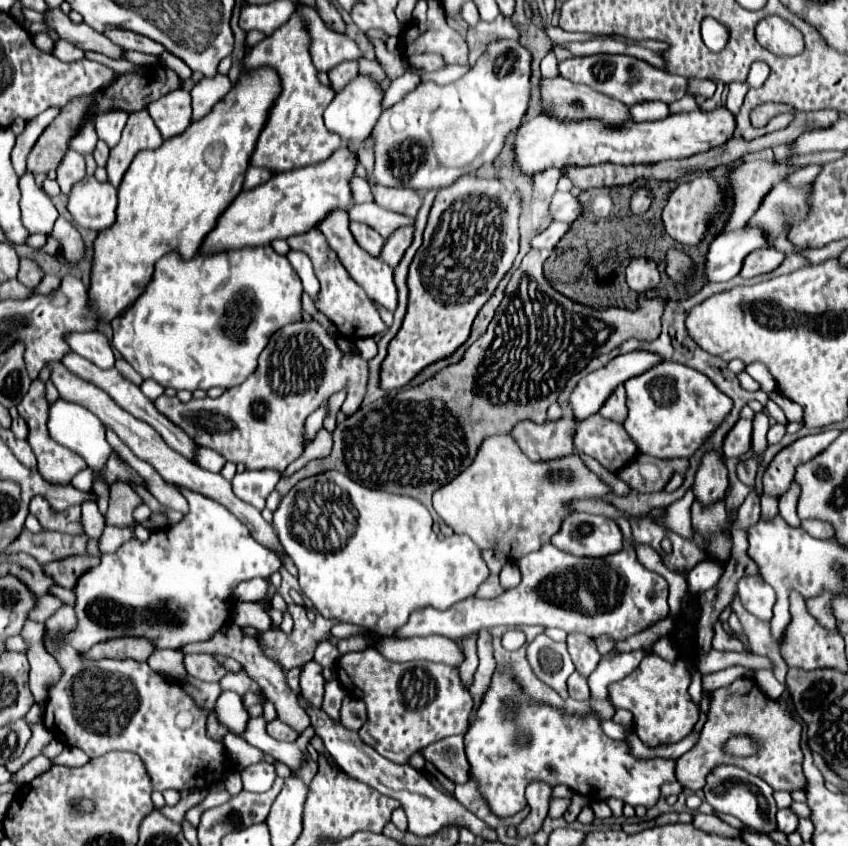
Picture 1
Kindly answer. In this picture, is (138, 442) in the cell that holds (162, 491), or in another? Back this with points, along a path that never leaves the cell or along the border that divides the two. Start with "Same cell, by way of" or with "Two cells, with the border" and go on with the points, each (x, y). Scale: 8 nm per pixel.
Two cells, with the border (105, 427), (116, 432), (118, 438), (133, 452), (133, 455), (153, 466), (166, 482), (175, 484), (180, 488)

